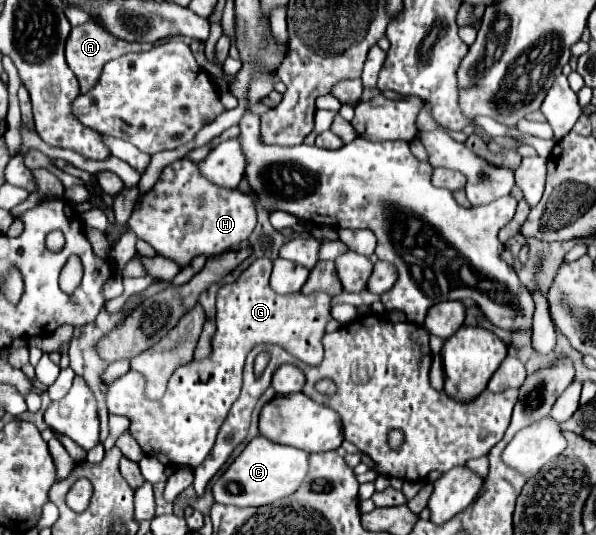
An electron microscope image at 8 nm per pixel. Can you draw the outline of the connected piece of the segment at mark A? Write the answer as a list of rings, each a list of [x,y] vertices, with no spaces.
[[[88,20],[86,24],[82,26],[76,26],[72,28],[68,40],[66,40],[66,62],[70,66],[70,70],[76,74],[78,82],[80,82],[80,92],[88,92],[96,86],[98,78],[100,78],[100,72],[104,68],[106,62],[114,60],[114,58],[120,58],[128,52],[142,52],[142,50],[150,50],[152,46],[150,44],[136,44],[136,42],[124,42],[124,40],[118,40],[114,36],[110,36],[102,26],[98,26],[94,20]]]

